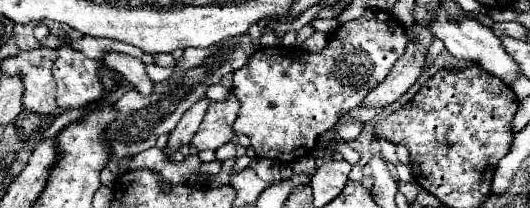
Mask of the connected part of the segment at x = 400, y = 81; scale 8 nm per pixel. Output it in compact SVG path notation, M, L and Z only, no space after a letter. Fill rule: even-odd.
M412 25L414 35L418 41L408 41L406 53L396 61L390 75L378 83L362 101L360 107L386 107L392 101L396 101L400 95L404 95L416 79L422 75L426 53L430 43L434 41L434 33L430 29L422 29L422 25Z

